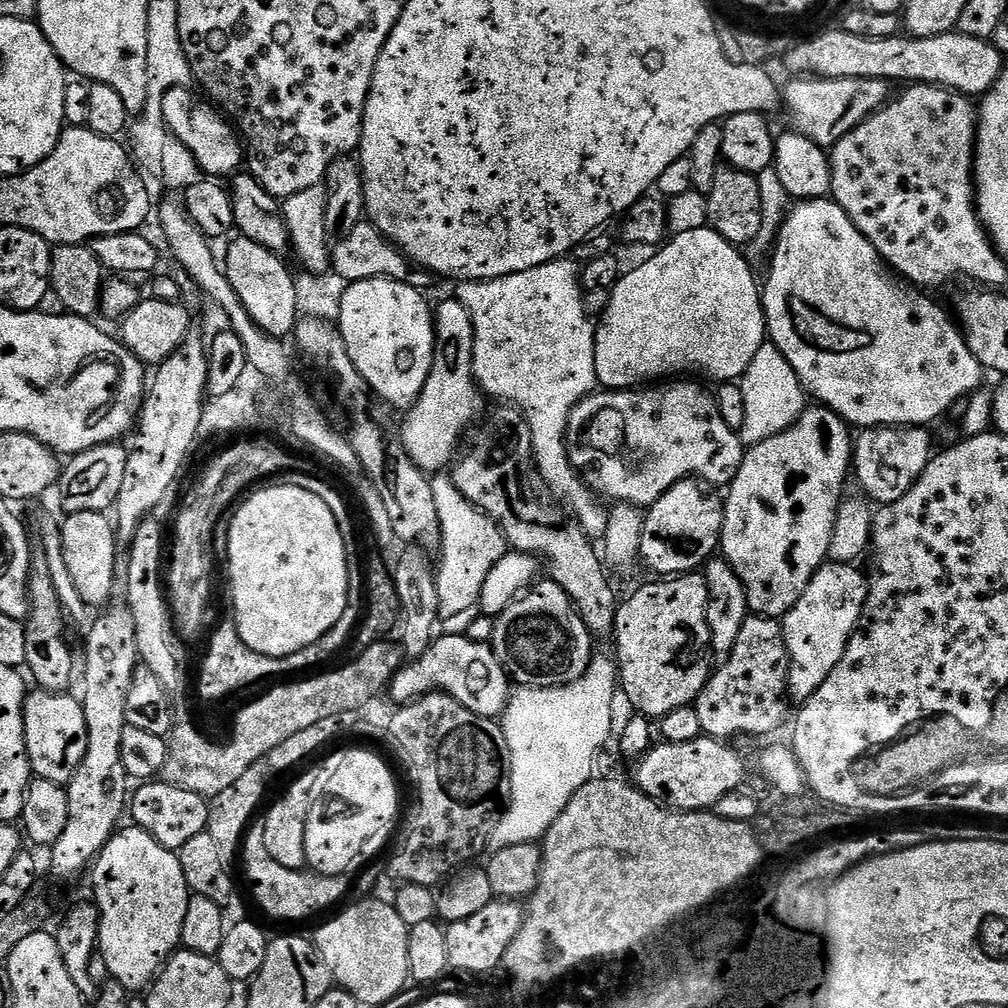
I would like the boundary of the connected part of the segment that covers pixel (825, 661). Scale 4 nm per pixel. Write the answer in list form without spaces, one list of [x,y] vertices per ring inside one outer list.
[[[826,562],[810,578],[802,598],[794,602],[794,606],[782,618],[784,629],[784,646],[788,651],[788,695],[787,699],[799,706],[830,678],[834,666],[842,662],[842,654],[846,654],[846,646],[850,642],[852,632],[858,626],[858,622],[864,613],[864,603],[868,597],[868,582],[863,571],[856,569],[855,563],[838,564]]]

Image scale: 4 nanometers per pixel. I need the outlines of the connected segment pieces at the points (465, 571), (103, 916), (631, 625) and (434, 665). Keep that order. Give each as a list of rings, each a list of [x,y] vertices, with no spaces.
[[[436,474],[431,477],[434,490],[434,506],[438,509],[440,523],[440,564],[435,565],[436,585],[438,586],[438,610],[441,621],[447,622],[463,612],[475,609],[480,602],[482,582],[486,582],[486,574],[498,562],[510,545],[504,539],[500,528],[485,514],[476,508],[454,486],[451,475]]]
[[[124,826],[117,831],[116,835],[108,839],[108,845],[102,849],[100,855],[96,857],[91,869],[90,877],[92,876],[92,888],[96,891],[94,903],[100,909],[100,942],[98,945],[98,954],[106,962],[106,970],[109,977],[117,980],[123,988],[135,990],[135,988],[147,989],[152,981],[160,975],[161,968],[164,967],[169,956],[181,947],[182,941],[180,935],[182,934],[182,922],[186,922],[186,906],[188,905],[188,898],[190,889],[186,878],[182,874],[182,866],[180,865],[179,855],[173,849],[162,846],[151,834],[144,828],[137,828],[135,826]]]
[[[685,574],[675,578],[656,578],[653,584],[644,584],[628,601],[616,609],[616,652],[618,684],[622,696],[633,704],[635,711],[647,718],[659,718],[687,704],[695,705],[702,686],[706,686],[710,675],[710,630],[706,610],[708,609],[708,583],[703,575]]]
[[[442,636],[433,639],[426,654],[409,659],[396,671],[390,685],[390,693],[397,700],[395,703],[403,706],[427,692],[439,690],[462,702],[462,706],[474,710],[474,714],[503,717],[514,688],[508,671],[492,653],[491,643],[484,641],[483,644],[482,641],[471,640],[468,636]]]

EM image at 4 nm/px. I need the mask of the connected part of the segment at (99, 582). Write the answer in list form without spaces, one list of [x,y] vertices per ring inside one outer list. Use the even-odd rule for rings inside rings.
[[[73,512],[67,519],[68,521],[63,521],[60,533],[66,567],[74,578],[74,586],[78,586],[78,594],[82,594],[89,606],[107,605],[113,599],[112,571],[116,568],[116,544],[118,545],[113,521],[102,512]]]

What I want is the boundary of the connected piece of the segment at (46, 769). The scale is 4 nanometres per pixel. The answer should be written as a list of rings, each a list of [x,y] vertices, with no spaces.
[[[32,690],[24,701],[24,737],[33,777],[67,786],[88,749],[88,723],[83,703],[72,694]]]

